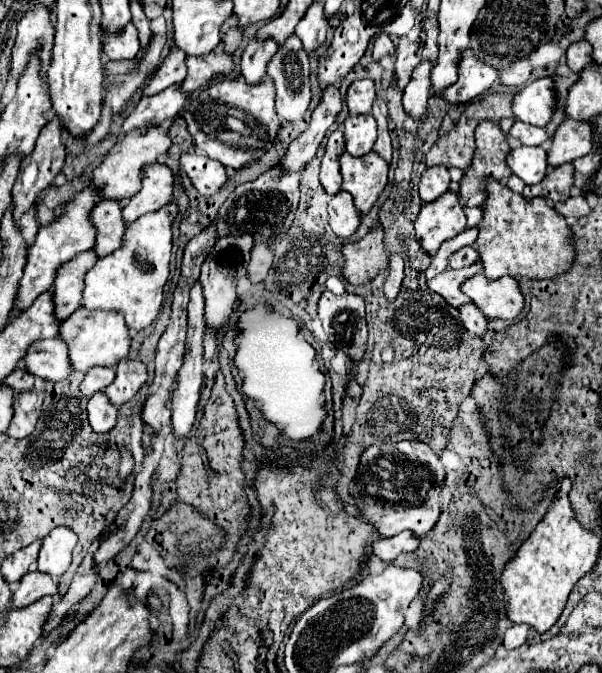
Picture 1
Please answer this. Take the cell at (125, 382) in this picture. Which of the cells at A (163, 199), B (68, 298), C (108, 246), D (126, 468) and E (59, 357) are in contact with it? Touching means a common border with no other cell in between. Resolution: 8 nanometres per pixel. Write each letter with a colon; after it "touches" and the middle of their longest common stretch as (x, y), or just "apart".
A: apart
B: apart
C: apart
D: apart
E: apart

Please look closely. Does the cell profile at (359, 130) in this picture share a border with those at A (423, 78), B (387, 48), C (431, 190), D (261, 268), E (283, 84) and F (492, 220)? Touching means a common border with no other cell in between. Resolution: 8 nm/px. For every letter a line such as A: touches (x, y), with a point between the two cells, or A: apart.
A: apart
B: apart
C: apart
D: apart
E: apart
F: apart

